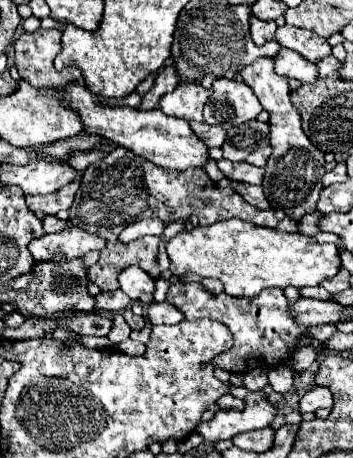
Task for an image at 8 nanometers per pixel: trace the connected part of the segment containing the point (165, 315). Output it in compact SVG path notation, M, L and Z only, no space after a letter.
M163 301L163 303L151 303L147 317L151 325L175 325L183 319L183 313L171 303Z

